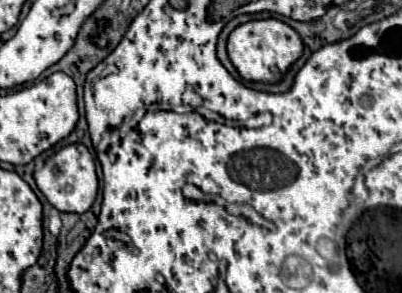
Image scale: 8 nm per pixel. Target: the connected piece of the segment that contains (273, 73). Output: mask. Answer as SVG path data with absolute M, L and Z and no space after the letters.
M278 19L248 21L236 27L228 39L228 55L236 71L246 81L276 83L278 75L284 75L304 53L304 43L300 35L286 23Z

